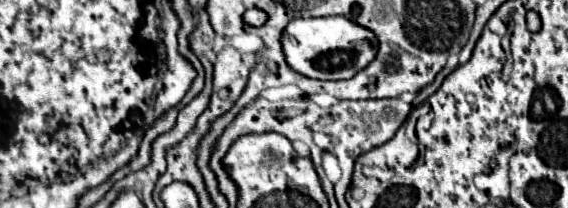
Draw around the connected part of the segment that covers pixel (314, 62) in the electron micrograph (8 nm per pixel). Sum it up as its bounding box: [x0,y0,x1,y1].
[283,16,377,80]

